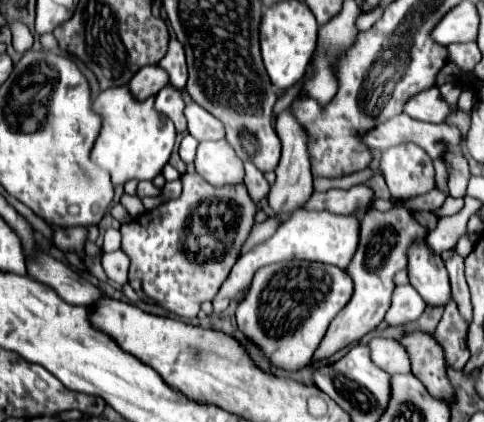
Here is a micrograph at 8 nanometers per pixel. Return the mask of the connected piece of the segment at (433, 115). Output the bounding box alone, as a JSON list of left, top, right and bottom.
[403,87,451,123]

